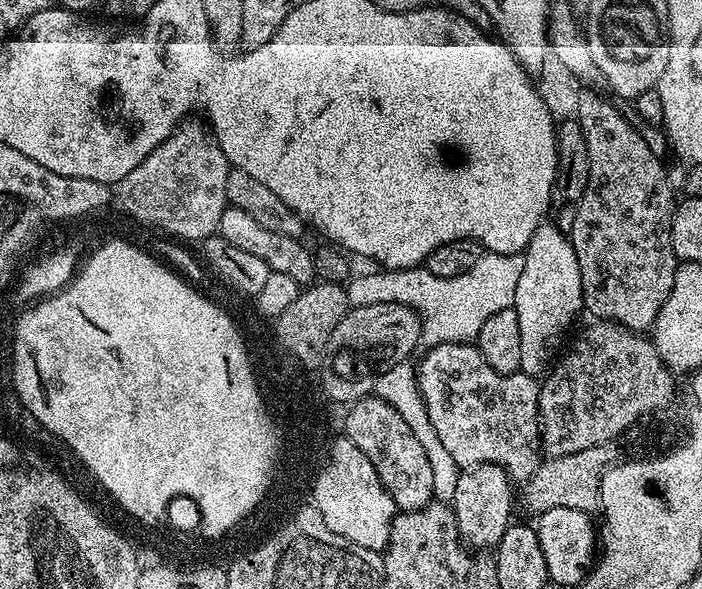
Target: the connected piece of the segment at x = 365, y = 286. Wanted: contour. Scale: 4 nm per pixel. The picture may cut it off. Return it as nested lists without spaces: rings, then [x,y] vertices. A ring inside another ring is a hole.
[[[488,252],[470,270],[454,278],[440,278],[424,266],[395,270],[372,270],[347,281],[348,302],[353,308],[375,304],[404,304],[420,315],[425,345],[462,344],[475,341],[486,318],[512,307],[520,277],[519,255]]]

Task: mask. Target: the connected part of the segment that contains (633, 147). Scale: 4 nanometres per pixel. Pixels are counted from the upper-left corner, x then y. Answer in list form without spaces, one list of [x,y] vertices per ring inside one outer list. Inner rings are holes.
[[[584,90],[578,101],[578,110],[574,117],[582,126],[582,134],[586,134],[586,150],[590,154],[590,178],[584,191],[584,197],[575,205],[576,213],[572,216],[572,232],[570,239],[574,246],[574,258],[578,258],[578,266],[582,274],[582,294],[584,295],[584,308],[593,312],[593,317],[602,320],[613,320],[615,324],[621,324],[632,329],[633,332],[647,333],[655,324],[666,298],[670,298],[670,290],[674,286],[678,261],[674,254],[674,242],[672,241],[672,214],[674,211],[674,199],[672,200],[672,184],[668,181],[668,172],[664,169],[665,161],[646,146],[645,139],[634,130],[630,122],[621,114],[619,107],[611,104],[604,96],[596,92]]]

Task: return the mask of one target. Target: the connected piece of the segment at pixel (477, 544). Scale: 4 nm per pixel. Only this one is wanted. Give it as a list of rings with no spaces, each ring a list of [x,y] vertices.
[[[479,464],[465,468],[458,478],[458,487],[450,507],[456,513],[460,538],[472,550],[492,550],[508,529],[512,516],[512,492],[508,473],[497,464]]]

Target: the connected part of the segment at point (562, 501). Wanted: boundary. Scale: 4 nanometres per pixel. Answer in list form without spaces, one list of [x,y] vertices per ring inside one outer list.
[[[608,444],[590,446],[574,454],[545,459],[531,480],[523,485],[524,504],[533,514],[566,506],[566,510],[578,510],[589,514],[600,508],[600,479],[617,459],[616,452]]]

